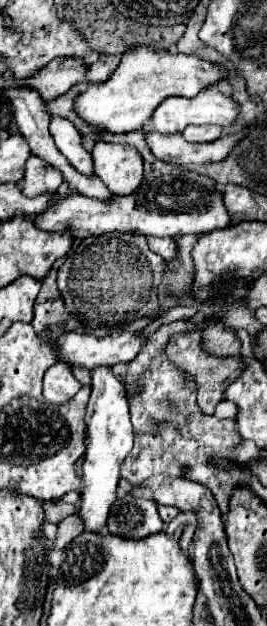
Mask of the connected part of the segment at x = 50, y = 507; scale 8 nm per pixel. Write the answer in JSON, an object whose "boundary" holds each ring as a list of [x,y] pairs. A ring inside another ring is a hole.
{"boundary":[[[55,500],[55,502],[45,502],[43,504],[45,510],[45,520],[49,520],[51,524],[57,524],[59,520],[63,520],[69,514],[77,514],[77,506],[65,504],[63,500]]]}

